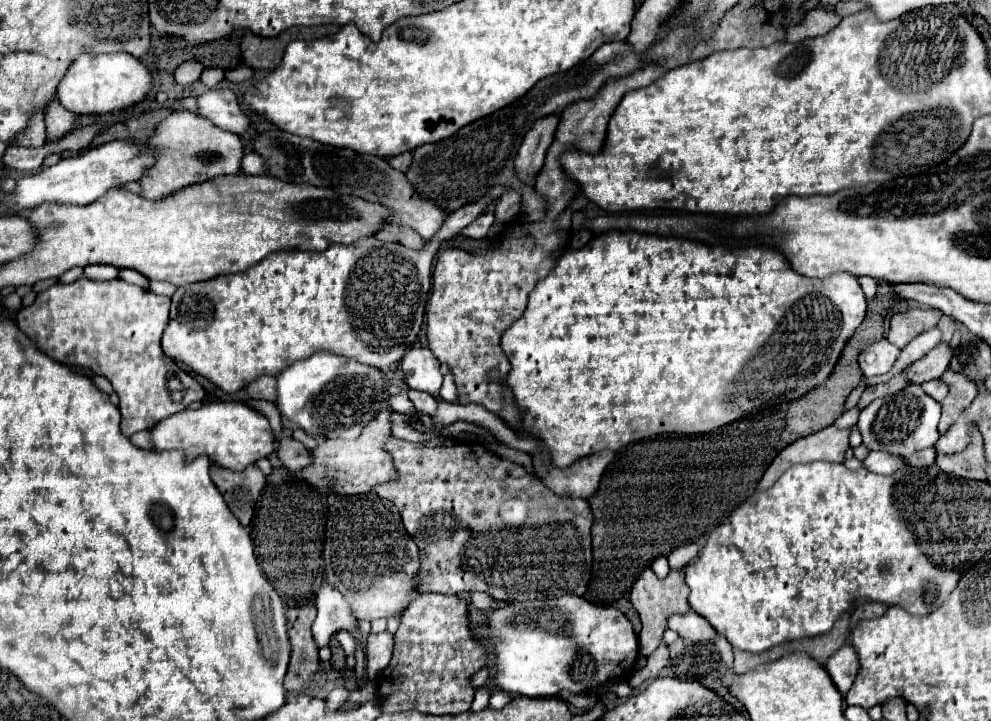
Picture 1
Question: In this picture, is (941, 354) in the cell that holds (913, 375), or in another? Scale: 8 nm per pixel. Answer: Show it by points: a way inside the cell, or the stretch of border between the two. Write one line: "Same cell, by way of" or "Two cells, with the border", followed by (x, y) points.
Same cell, by way of (917, 377)

